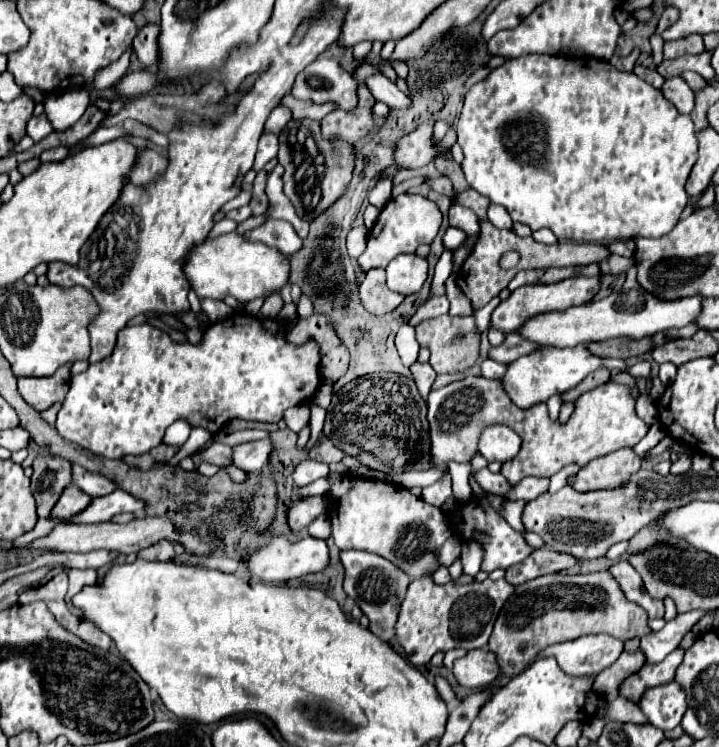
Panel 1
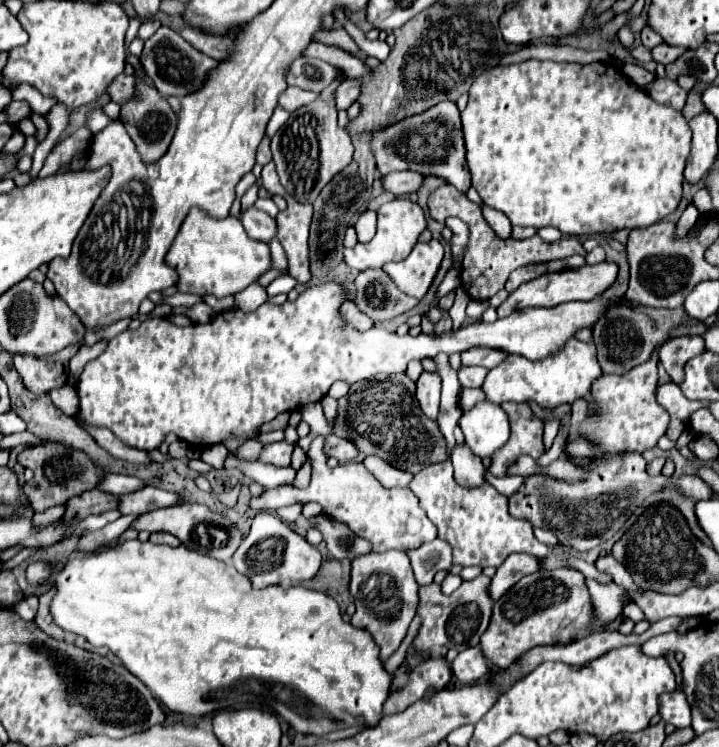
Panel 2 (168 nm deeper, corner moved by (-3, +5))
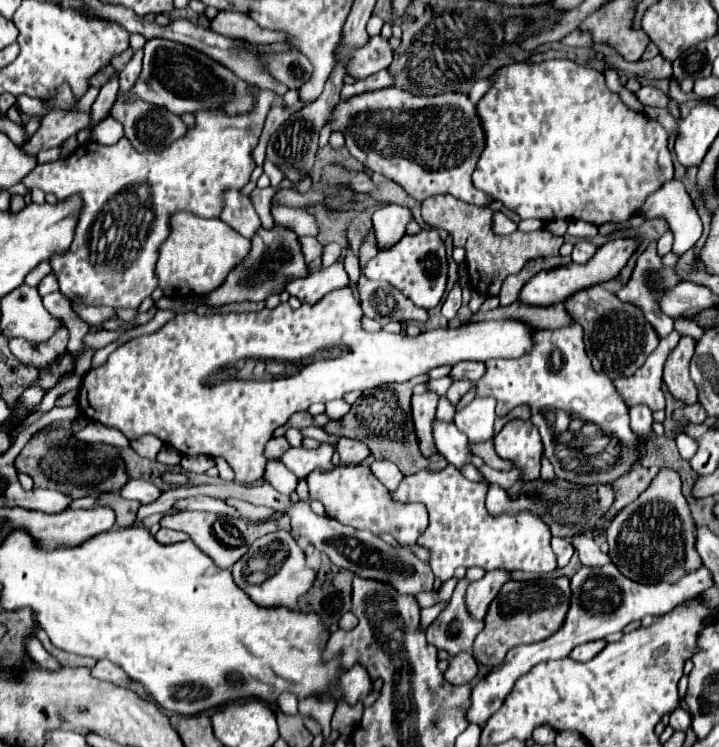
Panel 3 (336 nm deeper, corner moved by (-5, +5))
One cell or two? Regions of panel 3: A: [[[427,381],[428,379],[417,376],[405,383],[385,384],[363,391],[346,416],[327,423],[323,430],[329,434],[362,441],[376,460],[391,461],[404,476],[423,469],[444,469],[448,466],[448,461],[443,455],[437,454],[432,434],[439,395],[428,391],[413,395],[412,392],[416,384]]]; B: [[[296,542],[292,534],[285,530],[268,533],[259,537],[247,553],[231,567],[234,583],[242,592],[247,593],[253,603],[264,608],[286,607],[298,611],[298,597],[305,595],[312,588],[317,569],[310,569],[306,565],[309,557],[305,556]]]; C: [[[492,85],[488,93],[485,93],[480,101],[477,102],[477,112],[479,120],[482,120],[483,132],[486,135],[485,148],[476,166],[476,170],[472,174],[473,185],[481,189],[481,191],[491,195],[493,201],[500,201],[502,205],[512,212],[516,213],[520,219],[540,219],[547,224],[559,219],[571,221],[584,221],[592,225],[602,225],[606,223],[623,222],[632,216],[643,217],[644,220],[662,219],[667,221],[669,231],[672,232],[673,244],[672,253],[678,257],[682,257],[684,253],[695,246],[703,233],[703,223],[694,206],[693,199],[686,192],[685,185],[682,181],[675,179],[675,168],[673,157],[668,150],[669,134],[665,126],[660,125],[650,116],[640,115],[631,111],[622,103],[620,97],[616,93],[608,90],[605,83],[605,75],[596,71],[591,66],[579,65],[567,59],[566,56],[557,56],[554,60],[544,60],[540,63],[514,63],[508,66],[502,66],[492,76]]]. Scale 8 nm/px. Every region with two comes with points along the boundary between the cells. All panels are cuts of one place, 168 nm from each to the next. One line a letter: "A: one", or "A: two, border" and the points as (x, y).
A: two, border (413, 395), (409, 406), (420, 453), (425, 457), (436, 454)
B: one
C: two, border (674, 179), (671, 178), (656, 191), (652, 192), (640, 206), (637, 214)

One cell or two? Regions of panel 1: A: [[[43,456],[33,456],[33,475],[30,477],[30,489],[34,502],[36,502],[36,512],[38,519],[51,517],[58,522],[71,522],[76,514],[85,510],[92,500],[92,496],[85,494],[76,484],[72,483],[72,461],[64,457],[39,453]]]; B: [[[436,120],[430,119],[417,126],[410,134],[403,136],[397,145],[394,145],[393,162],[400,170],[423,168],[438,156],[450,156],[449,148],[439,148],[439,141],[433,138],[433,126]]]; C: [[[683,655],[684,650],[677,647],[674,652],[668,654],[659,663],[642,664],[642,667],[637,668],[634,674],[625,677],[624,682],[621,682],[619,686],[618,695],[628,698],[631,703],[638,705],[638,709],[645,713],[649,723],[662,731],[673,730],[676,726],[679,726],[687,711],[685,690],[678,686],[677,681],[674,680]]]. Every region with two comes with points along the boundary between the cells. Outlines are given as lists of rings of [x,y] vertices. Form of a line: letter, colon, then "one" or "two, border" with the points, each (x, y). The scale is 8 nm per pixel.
A: two, border (72, 483), (60, 494), (49, 512), (50, 516)
B: one
C: two, border (673, 678), (667, 684), (649, 687), (642, 694), (638, 704)

